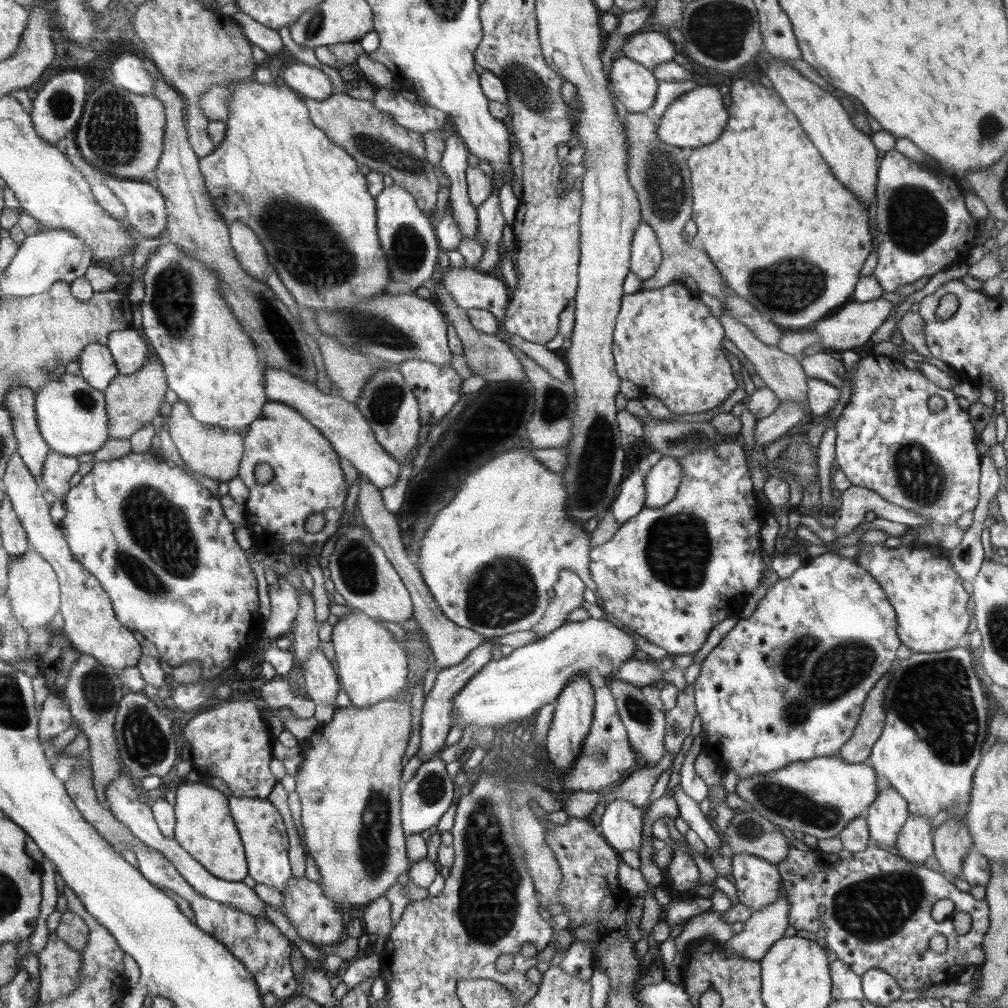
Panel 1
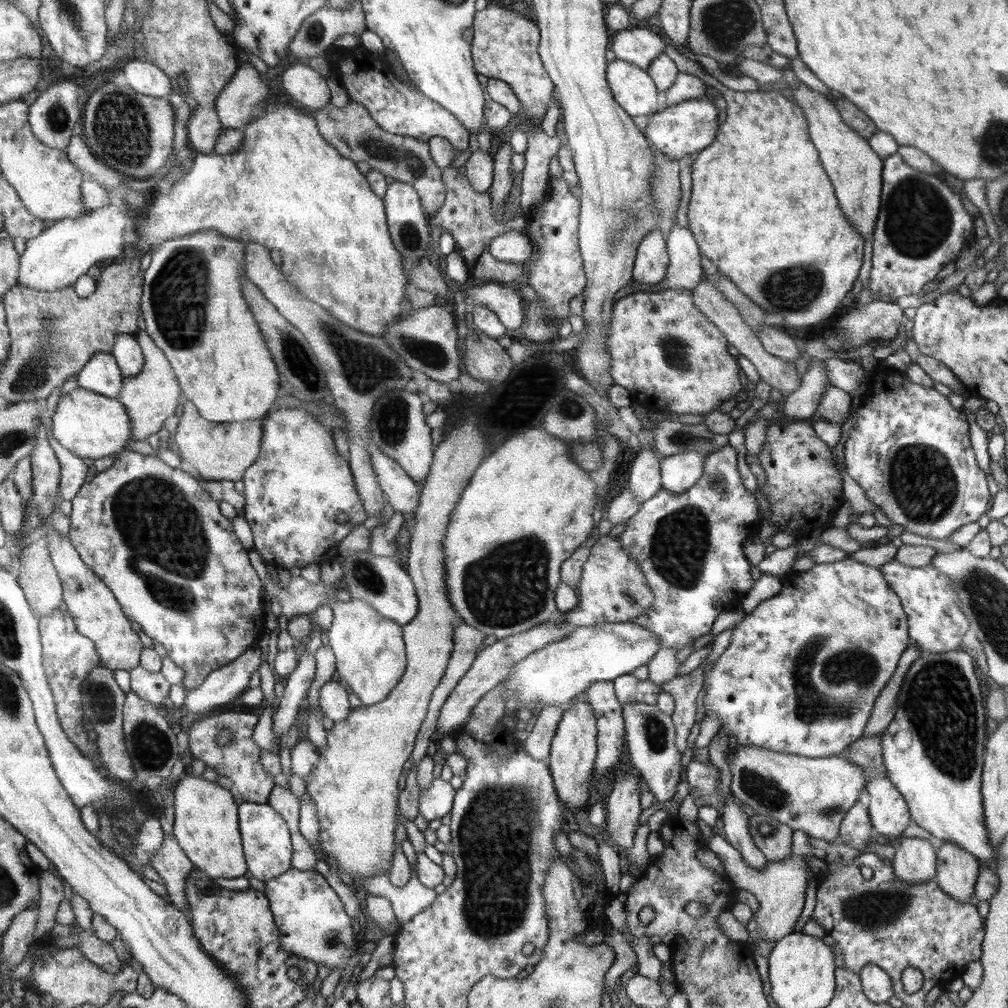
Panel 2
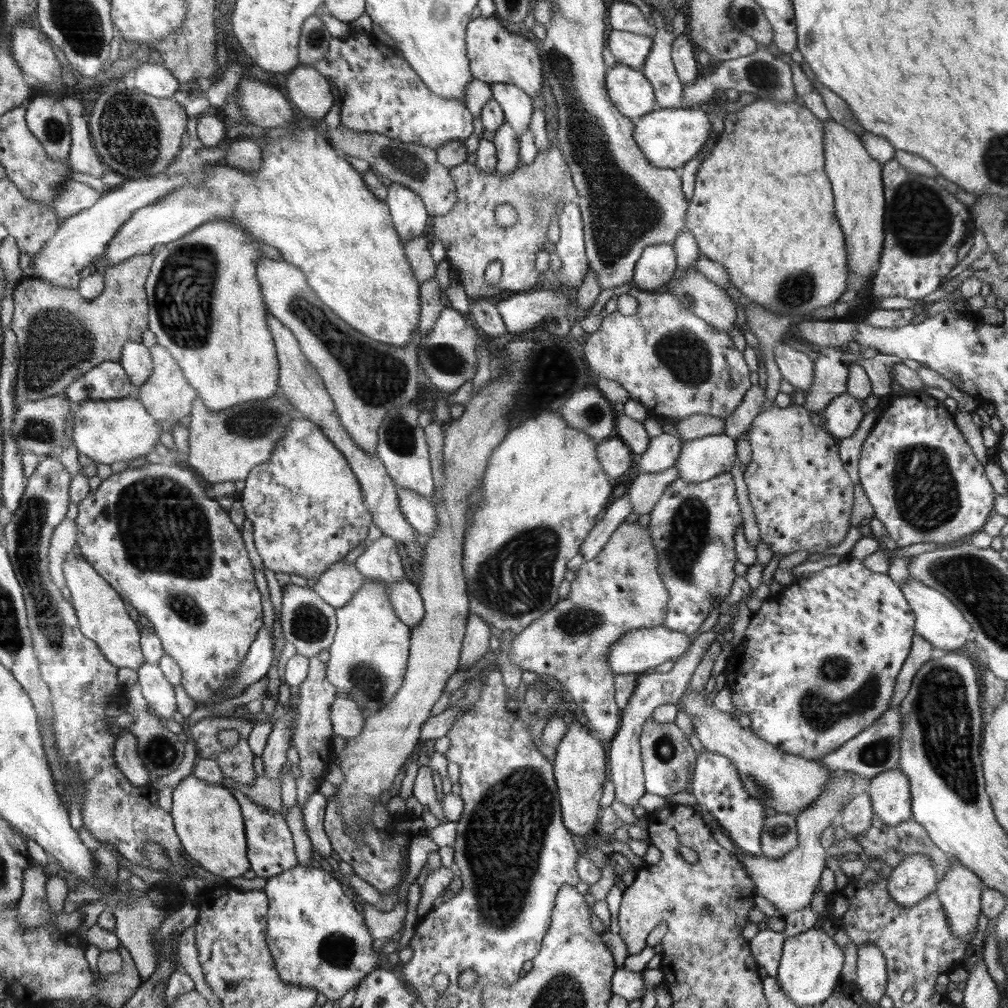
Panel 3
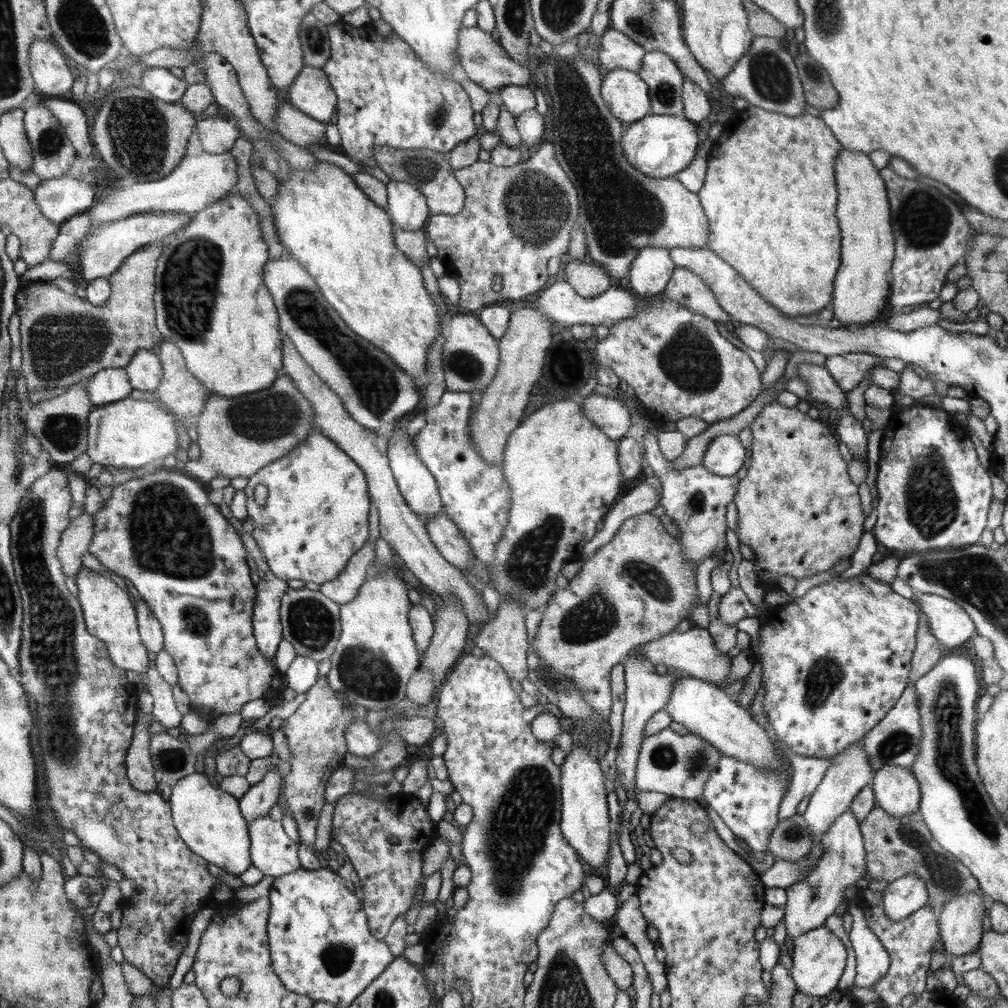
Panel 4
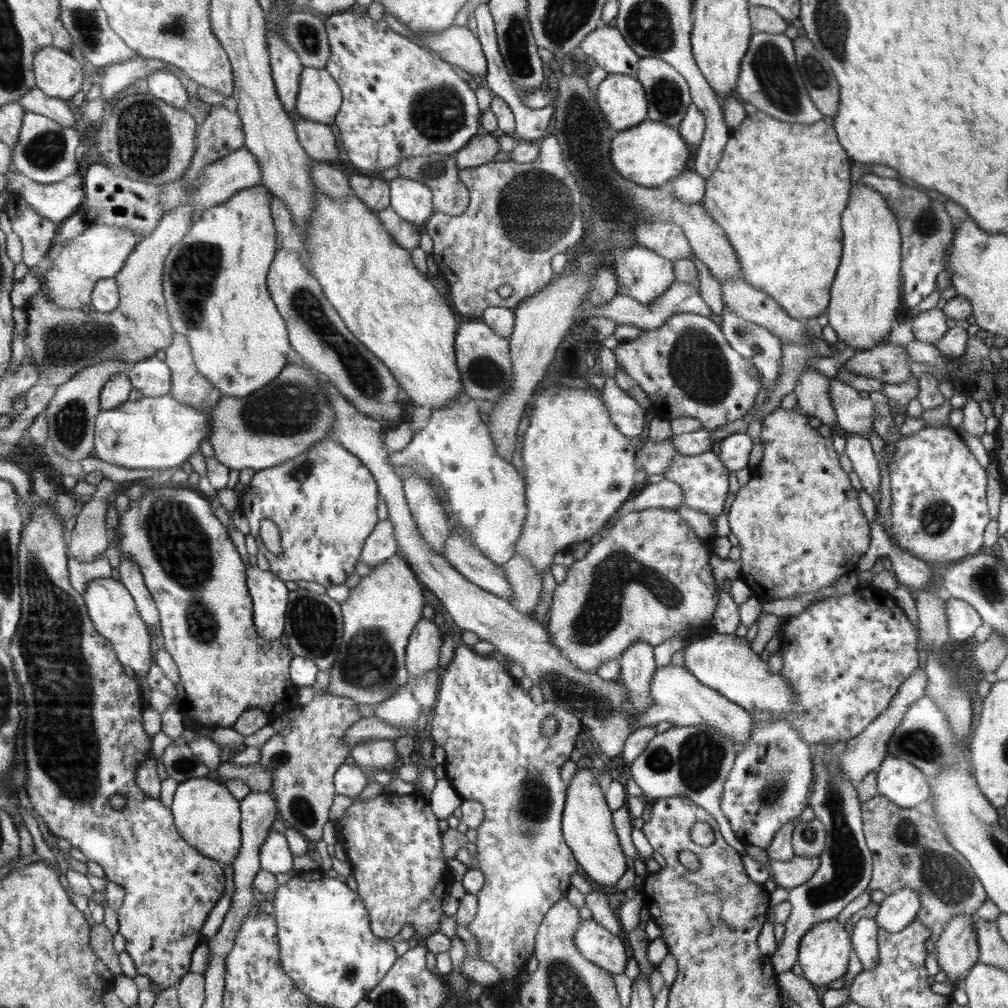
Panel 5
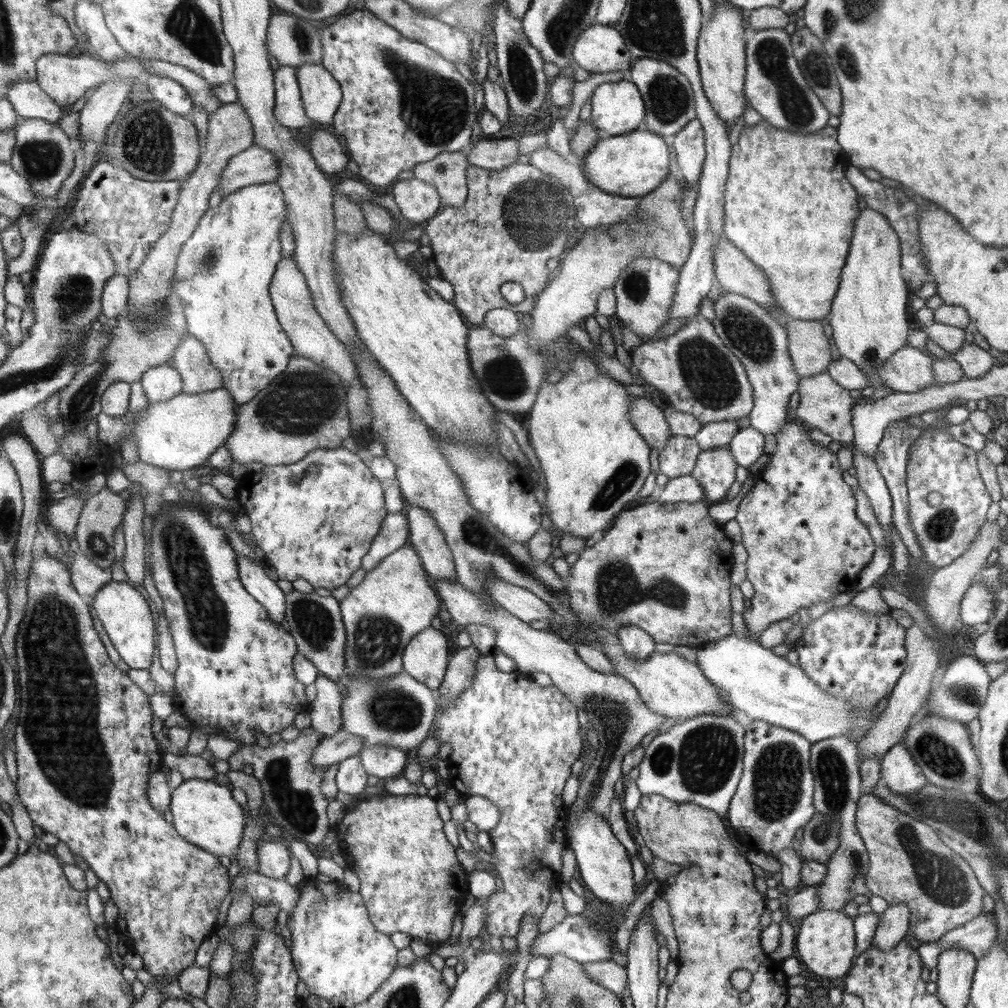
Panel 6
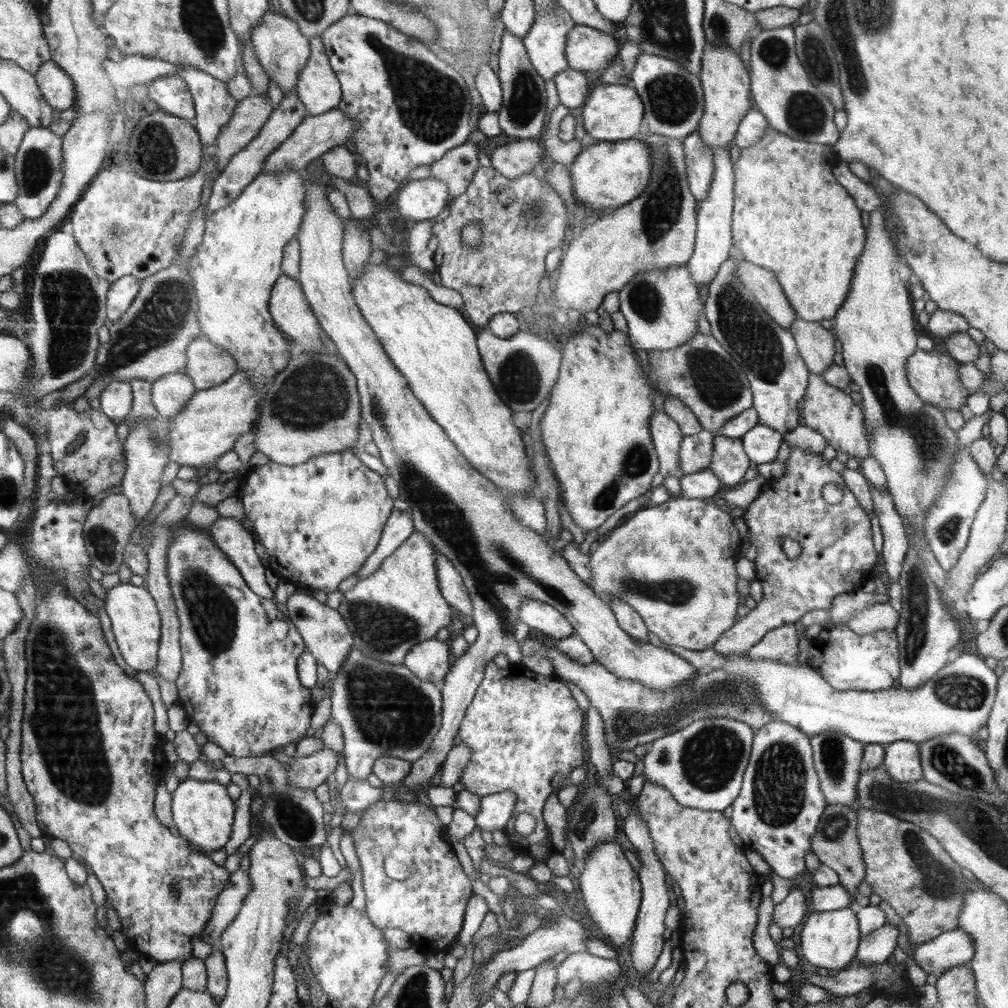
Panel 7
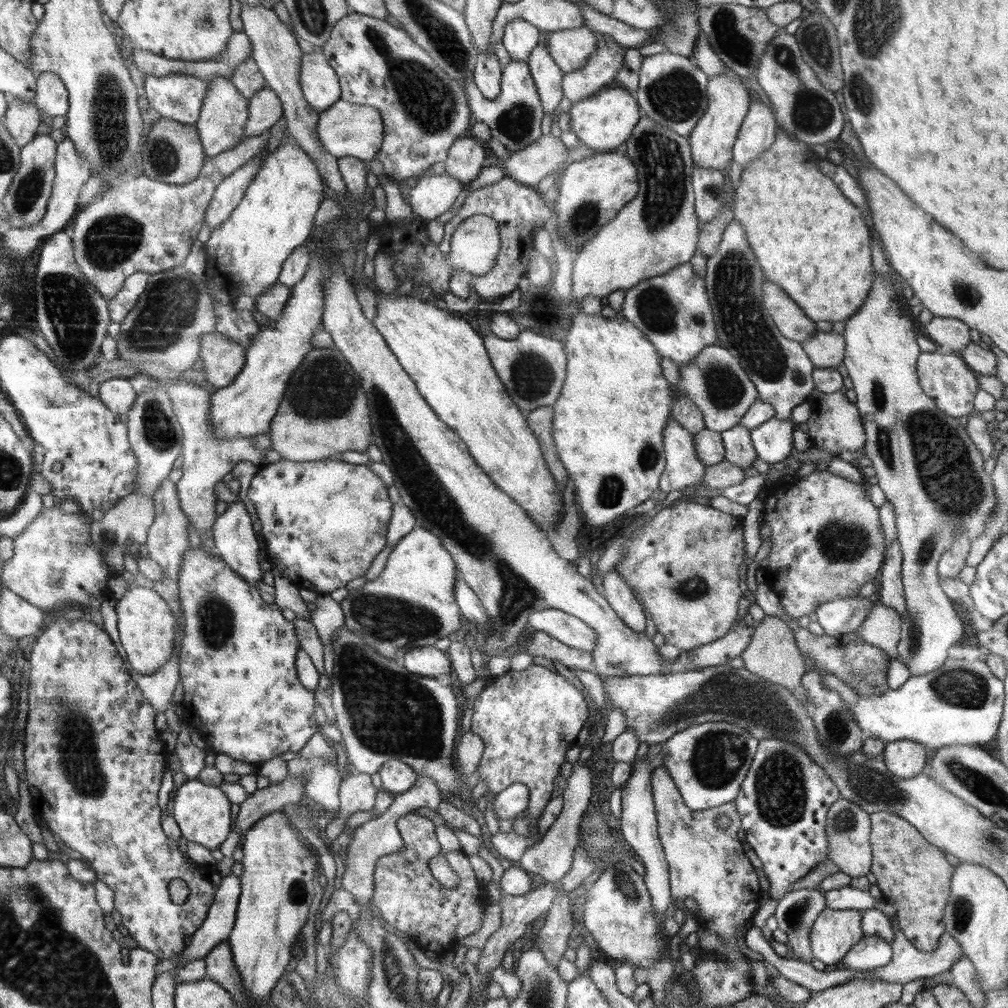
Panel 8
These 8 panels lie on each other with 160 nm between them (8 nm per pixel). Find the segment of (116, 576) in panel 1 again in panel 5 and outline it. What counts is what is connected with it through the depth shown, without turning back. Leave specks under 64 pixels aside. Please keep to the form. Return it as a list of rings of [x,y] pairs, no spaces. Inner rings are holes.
[[[158,483],[150,485],[144,493],[142,499],[138,501],[130,500],[130,507],[119,519],[119,526],[111,534],[111,539],[120,532],[120,553],[125,557],[130,557],[131,561],[138,564],[140,572],[143,574],[146,588],[150,591],[151,597],[157,606],[164,636],[162,648],[165,648],[172,655],[179,670],[179,681],[175,684],[176,697],[174,702],[179,706],[179,711],[186,717],[192,718],[198,724],[198,730],[208,732],[213,729],[232,727],[242,712],[249,708],[261,708],[268,717],[277,717],[279,714],[287,714],[290,709],[297,706],[298,687],[290,680],[289,666],[292,660],[292,652],[289,645],[280,643],[280,639],[269,641],[262,638],[255,627],[253,621],[253,600],[246,584],[246,567],[237,552],[236,547],[227,531],[226,527],[220,523],[220,520],[212,513],[208,498],[196,487],[183,485],[174,485],[169,483]],[[276,705],[282,705],[278,712],[274,711]]]

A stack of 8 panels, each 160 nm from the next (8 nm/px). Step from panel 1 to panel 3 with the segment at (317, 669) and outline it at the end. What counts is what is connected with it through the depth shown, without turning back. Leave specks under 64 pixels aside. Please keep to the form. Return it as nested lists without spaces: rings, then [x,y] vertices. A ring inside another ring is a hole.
[[[338,692],[331,706],[333,731],[342,738],[356,738],[364,726],[362,708],[346,693]]]

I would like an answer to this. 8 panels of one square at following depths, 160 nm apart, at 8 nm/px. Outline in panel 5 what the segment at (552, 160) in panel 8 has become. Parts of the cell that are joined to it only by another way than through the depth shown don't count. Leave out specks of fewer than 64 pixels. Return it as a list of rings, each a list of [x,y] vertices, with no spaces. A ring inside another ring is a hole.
[[[476,134],[464,148],[454,154],[457,166],[460,169],[471,169],[494,161],[494,156],[500,151],[497,135]]]

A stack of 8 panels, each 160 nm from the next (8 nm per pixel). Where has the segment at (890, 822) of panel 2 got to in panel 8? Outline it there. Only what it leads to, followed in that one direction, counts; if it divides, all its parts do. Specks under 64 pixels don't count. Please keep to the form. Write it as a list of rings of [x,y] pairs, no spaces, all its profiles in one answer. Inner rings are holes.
[[[912,740],[888,742],[884,747],[882,760],[889,773],[908,779],[923,774],[928,750]]]

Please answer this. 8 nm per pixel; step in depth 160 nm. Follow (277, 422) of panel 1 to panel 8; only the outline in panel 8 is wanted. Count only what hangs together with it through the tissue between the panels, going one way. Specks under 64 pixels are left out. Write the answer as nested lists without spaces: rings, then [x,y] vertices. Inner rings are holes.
[[[336,458],[312,462],[281,459],[260,467],[248,488],[248,498],[262,524],[265,550],[288,571],[296,572],[296,585],[317,594],[344,588],[351,580],[365,576],[372,561],[386,547],[392,501],[387,487],[366,465],[350,464]]]

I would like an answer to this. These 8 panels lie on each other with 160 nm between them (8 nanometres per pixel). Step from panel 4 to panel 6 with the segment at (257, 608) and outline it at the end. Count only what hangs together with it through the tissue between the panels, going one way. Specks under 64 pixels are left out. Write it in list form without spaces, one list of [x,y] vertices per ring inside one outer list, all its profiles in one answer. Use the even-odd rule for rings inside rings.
[[[244,555],[237,556],[237,565],[240,582],[270,615],[270,618],[279,625],[285,615],[285,595],[276,581],[270,579],[264,567],[258,566],[252,559]]]

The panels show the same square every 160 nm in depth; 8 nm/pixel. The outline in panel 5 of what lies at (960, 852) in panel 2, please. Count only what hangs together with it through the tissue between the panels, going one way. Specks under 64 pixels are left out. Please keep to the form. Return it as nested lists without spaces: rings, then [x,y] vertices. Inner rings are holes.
[[[959,914],[950,919],[942,934],[936,938],[934,952],[940,970],[946,974],[954,988],[961,986],[963,978],[979,961],[979,944],[975,931],[975,914]]]

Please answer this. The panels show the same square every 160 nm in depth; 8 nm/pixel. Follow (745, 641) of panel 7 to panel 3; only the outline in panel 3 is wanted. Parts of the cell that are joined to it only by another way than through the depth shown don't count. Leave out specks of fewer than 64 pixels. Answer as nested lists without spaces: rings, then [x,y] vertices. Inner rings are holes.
[[[773,405],[760,412],[749,428],[752,460],[747,464],[743,476],[759,526],[761,542],[770,547],[773,555],[784,557],[804,550],[810,554],[823,553],[830,547],[838,547],[851,528],[855,484],[847,475],[839,457],[838,440],[825,427],[812,424],[809,415],[808,410],[802,406],[779,408]]]

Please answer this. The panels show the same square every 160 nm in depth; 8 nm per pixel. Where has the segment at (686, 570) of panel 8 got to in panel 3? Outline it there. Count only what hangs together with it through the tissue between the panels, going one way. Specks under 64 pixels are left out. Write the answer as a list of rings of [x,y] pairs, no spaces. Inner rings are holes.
[[[624,521],[610,535],[598,556],[578,567],[576,578],[571,582],[570,594],[565,599],[560,598],[546,614],[519,632],[509,652],[511,661],[522,670],[530,670],[539,675],[548,674],[560,682],[572,695],[573,704],[583,720],[592,730],[602,734],[603,742],[610,742],[614,738],[619,729],[622,711],[615,701],[615,674],[607,661],[611,644],[629,630],[662,626],[666,618],[669,592],[660,578],[651,538],[653,536],[648,527]]]

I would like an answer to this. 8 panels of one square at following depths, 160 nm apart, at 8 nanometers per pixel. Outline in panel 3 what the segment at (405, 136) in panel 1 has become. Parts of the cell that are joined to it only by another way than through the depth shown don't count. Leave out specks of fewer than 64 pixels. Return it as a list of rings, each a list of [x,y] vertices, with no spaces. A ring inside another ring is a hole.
[[[340,124],[334,129],[328,128],[331,146],[340,154],[348,154],[369,162],[382,176],[392,183],[400,183],[410,188],[422,199],[431,218],[448,214],[457,199],[456,185],[449,169],[438,162],[437,152],[427,146],[400,142],[374,132],[360,132]]]

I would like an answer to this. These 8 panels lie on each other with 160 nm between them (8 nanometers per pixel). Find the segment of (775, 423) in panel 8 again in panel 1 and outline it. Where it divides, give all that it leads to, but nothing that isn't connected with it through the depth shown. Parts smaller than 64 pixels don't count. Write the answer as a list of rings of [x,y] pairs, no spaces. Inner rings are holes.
[[[663,456],[653,466],[645,467],[647,474],[645,506],[659,510],[662,505],[668,504],[676,496],[683,470],[678,459],[673,456]]]

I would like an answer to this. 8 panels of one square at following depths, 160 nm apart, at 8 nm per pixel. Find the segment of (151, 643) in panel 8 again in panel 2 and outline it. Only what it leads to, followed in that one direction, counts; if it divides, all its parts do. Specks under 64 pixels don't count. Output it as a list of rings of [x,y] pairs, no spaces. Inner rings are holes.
[[[43,518],[38,529],[47,532],[48,553],[61,580],[67,611],[73,618],[77,631],[95,644],[96,652],[101,658],[101,666],[114,671],[131,671],[136,668],[139,665],[143,645],[136,631],[130,627],[131,622],[126,618],[114,593],[93,573],[93,570],[90,570],[89,566],[86,566],[68,538],[62,537],[48,519]]]

